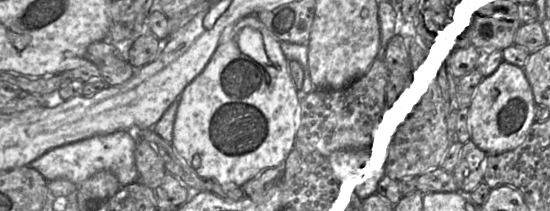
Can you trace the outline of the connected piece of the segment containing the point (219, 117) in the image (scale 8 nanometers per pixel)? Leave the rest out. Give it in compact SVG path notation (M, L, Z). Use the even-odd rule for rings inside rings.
M255 16L241 19L234 28L222 33L219 45L205 69L190 82L180 95L176 112L172 146L187 165L205 180L215 180L220 185L237 185L246 187L261 174L284 164L294 148L296 135L300 125L300 97L288 68L288 60L283 54L281 43Z

